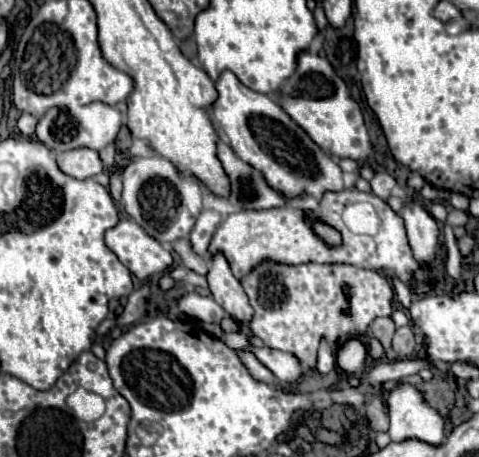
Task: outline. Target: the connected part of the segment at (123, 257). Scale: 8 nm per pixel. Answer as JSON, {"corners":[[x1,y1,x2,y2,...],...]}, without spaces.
{"corners":[[121,219,111,227,105,233,105,245,141,281,169,271,173,263,171,253,131,219]]}

